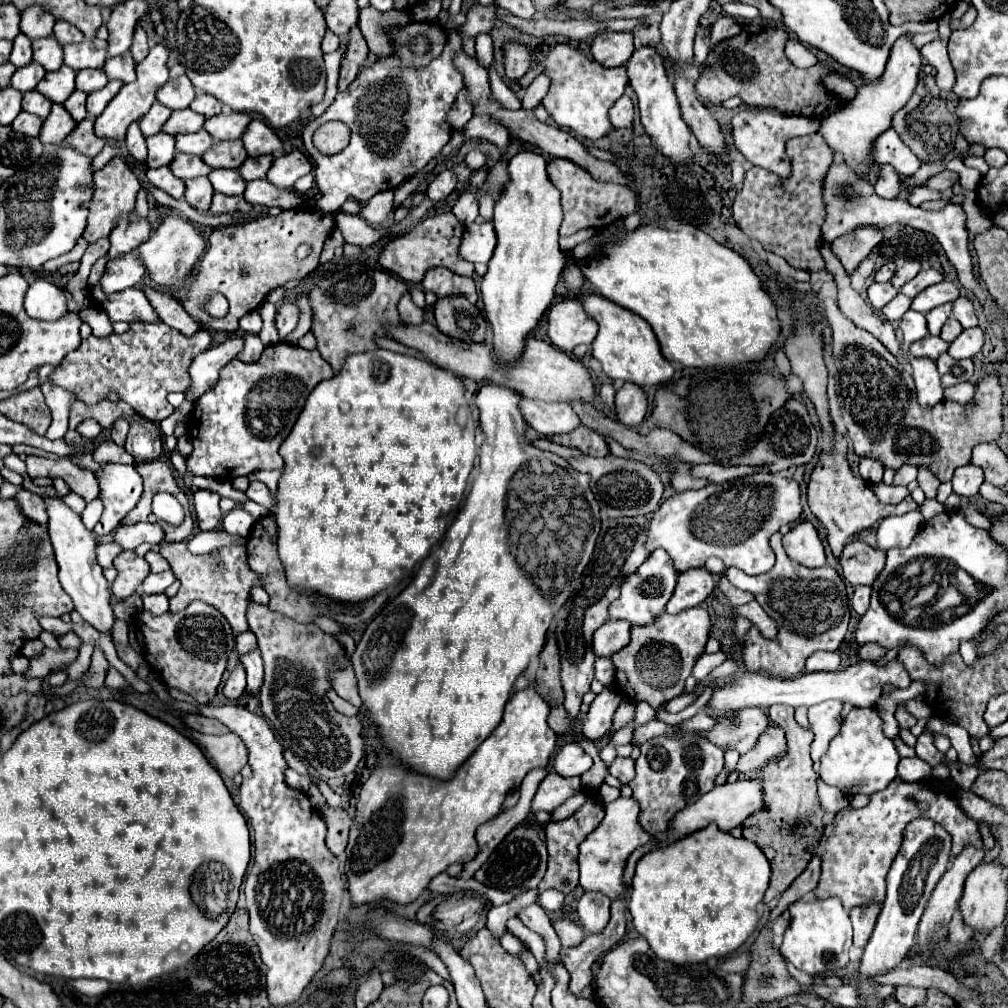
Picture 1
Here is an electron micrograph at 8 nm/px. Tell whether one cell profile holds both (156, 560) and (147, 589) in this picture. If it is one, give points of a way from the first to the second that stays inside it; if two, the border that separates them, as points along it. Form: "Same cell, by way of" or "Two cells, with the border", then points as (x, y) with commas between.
Two cells, with the border (150, 573), (158, 574), (163, 573), (167, 570), (171, 570)

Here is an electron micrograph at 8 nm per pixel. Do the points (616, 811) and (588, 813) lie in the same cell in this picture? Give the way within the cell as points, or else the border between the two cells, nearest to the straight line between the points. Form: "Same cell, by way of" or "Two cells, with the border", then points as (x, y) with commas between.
Two cells, with the border (579, 886), (579, 848), (584, 839), (593, 834), (602, 822), (602, 819), (604, 819), (605, 806)

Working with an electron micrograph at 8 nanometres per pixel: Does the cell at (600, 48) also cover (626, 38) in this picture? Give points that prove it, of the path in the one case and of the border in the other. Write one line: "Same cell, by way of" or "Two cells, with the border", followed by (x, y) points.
Same cell, by way of (621, 48)

